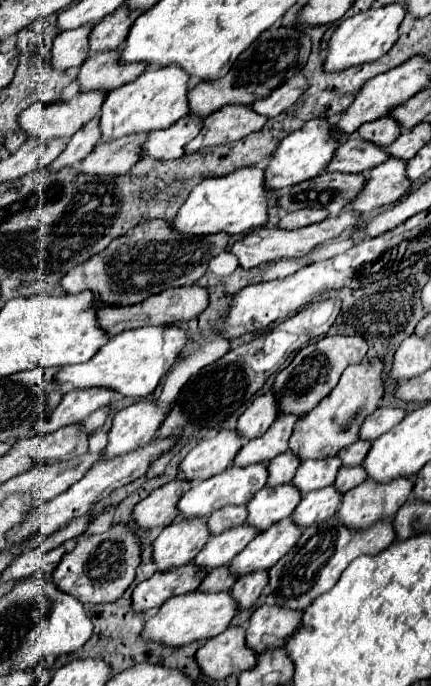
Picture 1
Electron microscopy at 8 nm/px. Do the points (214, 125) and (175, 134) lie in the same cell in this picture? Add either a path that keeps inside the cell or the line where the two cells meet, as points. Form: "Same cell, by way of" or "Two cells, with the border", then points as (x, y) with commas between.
Two cells, with the border (184, 156), (184, 147), (189, 142), (191, 142), (193, 138), (197, 137), (197, 134), (199, 134), (199, 132), (201, 131), (204, 119)

